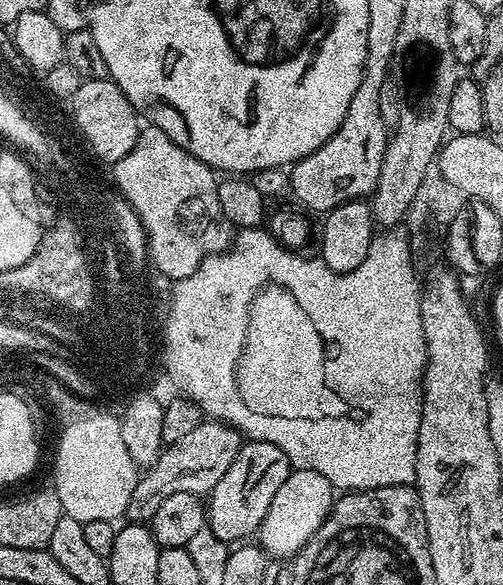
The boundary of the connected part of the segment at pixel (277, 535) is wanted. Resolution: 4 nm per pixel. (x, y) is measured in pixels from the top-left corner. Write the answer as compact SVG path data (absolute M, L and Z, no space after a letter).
M294 469L271 500L267 514L260 524L261 549L277 560L289 560L300 554L325 523L325 517L332 510L334 501L335 487L322 474L314 470Z

